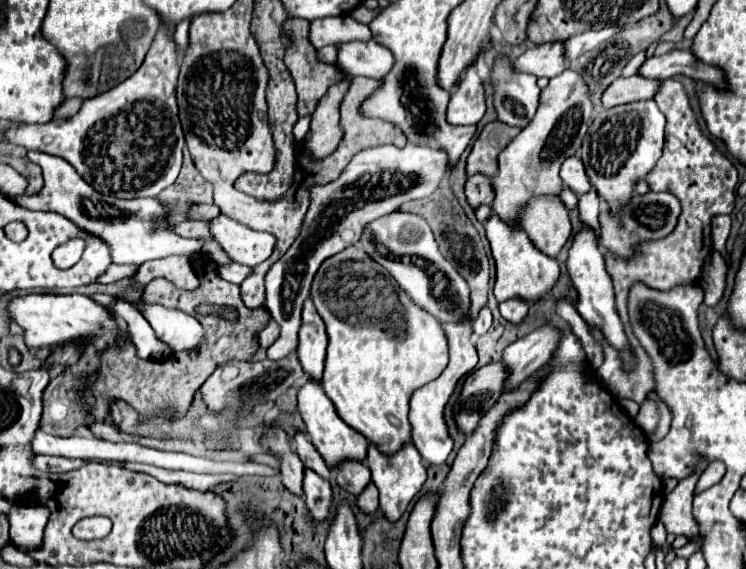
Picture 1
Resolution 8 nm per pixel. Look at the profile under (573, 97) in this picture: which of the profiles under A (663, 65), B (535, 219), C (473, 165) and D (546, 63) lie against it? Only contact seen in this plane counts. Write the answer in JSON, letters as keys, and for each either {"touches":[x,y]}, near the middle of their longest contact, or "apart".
{"A":"apart","B":{"touches":[533,196]},"C":{"touches":[503,150]},"D":{"touches":[560,73]}}

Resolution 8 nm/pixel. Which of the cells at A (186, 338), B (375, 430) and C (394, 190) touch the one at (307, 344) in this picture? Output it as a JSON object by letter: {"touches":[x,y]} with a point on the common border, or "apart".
{"A":"apart","B":{"touches":[326,334]},"C":{"touches":[300,325]}}

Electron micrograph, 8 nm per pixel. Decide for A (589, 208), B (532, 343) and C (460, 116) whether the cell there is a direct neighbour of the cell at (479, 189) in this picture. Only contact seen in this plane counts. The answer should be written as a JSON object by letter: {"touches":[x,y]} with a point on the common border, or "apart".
{"A":"apart","B":"apart","C":"apart"}

